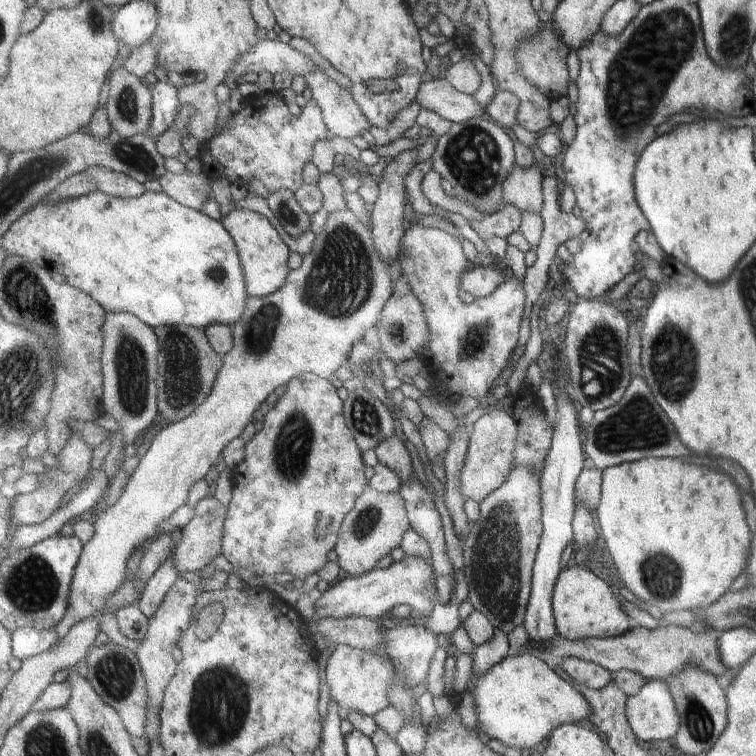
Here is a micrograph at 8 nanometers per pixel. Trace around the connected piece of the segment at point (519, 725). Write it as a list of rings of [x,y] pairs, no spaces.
[[[531,650],[517,656],[510,654],[489,672],[485,672],[481,676],[473,676],[472,674],[467,682],[469,682],[468,690],[474,699],[481,732],[489,739],[495,739],[500,744],[519,750],[538,748],[540,742],[549,739],[551,733],[559,726],[586,720],[591,711],[590,703],[572,684],[567,679],[563,680],[555,670],[552,670],[546,664],[546,658],[536,655]]]

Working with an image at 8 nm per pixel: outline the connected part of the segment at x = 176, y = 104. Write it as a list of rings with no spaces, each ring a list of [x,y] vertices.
[[[163,75],[159,76],[151,90],[154,98],[154,118],[148,134],[155,140],[158,135],[173,127],[173,120],[182,103],[179,89],[172,86]]]

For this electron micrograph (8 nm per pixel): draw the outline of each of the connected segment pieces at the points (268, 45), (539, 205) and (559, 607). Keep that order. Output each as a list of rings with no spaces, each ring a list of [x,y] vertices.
[[[263,40],[253,50],[245,52],[227,76],[233,77],[239,83],[241,76],[249,71],[257,74],[265,71],[271,74],[291,72],[293,76],[302,77],[309,76],[313,72],[322,72],[311,58],[297,52],[293,46],[275,40]]]
[[[515,165],[505,180],[505,188],[503,188],[505,198],[499,204],[497,212],[503,210],[507,204],[513,204],[523,212],[540,214],[544,206],[543,182],[544,176],[538,166],[521,168]]]
[[[572,565],[564,569],[554,587],[552,604],[558,634],[571,641],[619,637],[631,628],[628,616],[621,610],[616,591],[611,590],[611,586],[596,576],[596,571],[591,568]]]

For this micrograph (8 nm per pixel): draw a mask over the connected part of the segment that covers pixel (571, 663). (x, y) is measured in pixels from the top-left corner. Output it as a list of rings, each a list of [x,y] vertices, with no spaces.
[[[578,657],[565,658],[560,664],[570,679],[589,689],[602,690],[614,679],[614,674],[603,666]]]

